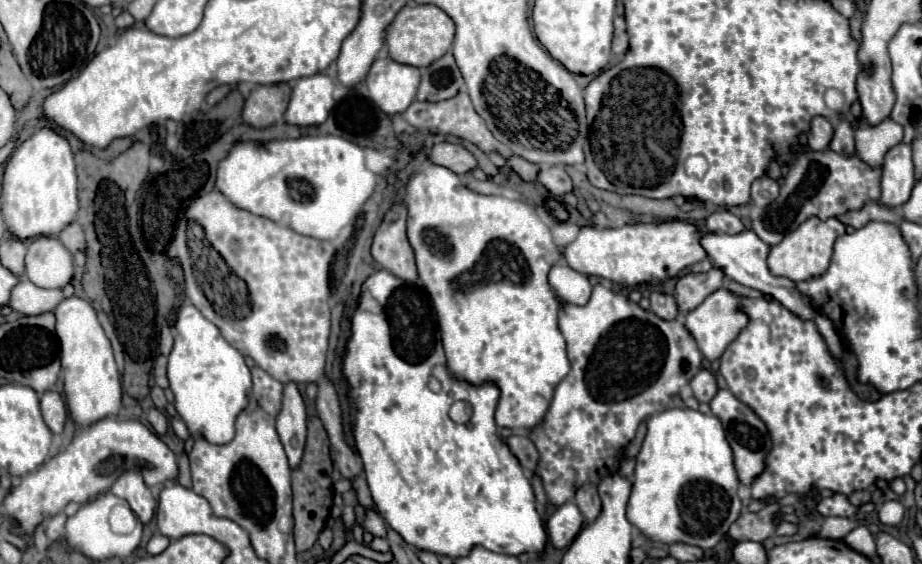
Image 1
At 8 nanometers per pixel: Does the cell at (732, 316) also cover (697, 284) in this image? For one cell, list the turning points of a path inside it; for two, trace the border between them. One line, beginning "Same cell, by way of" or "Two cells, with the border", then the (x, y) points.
Two cells, with the border (681, 316), (701, 304), (709, 294), (713, 294), (713, 292), (726, 286)

